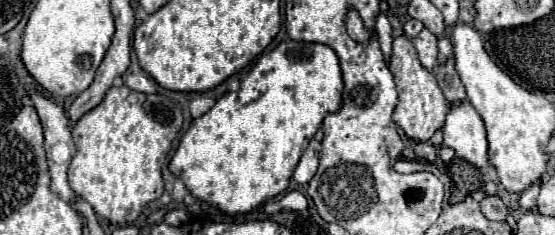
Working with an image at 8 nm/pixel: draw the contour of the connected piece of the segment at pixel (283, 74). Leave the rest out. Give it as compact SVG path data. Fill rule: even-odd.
M286 40L286 42L280 42L272 52L266 52L258 58L258 62L250 68L250 72L246 74L246 78L240 82L240 90L238 92L230 92L230 94L224 94L204 116L196 118L192 122L192 126L186 130L186 134L182 136L178 148L176 148L176 154L172 156L170 160L170 172L180 178L186 188L190 190L192 196L208 202L208 204L214 204L216 208L220 208L222 212L226 214L246 214L250 210L254 210L258 204L266 202L268 198L284 192L288 188L288 182L292 178L292 172L300 160L300 156L304 154L304 150L308 148L308 142L314 138L316 130L322 126L322 120L326 114L332 114L332 112L338 112L342 108L342 72L340 72L340 62L338 62L338 56L334 54L334 50L326 44L318 44L318 42L296 42L296 40Z

